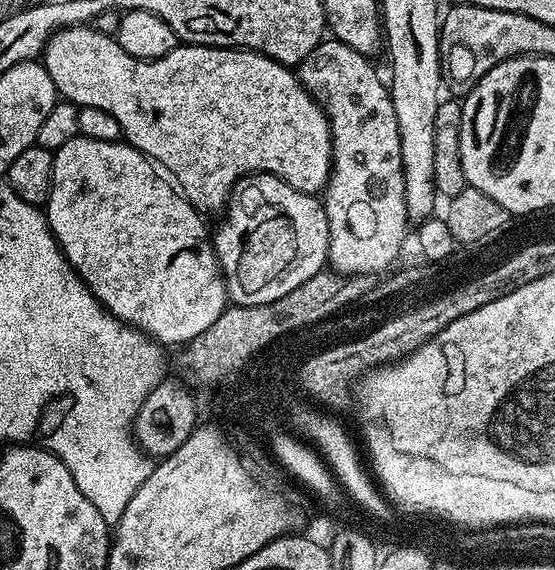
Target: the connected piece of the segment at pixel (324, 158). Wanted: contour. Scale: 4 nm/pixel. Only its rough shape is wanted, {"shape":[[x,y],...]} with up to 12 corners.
{"shape":[[65,27],[58,96],[202,213],[245,175],[324,192],[329,118],[292,67],[236,47],[136,59]]}

